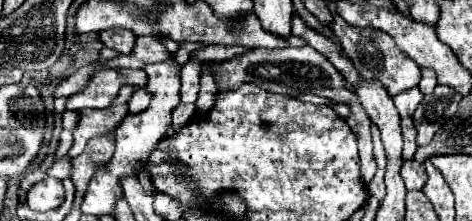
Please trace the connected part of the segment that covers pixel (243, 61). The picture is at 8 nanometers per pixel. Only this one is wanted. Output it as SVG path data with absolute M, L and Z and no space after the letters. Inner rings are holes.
M306 46L306 48L280 48L280 50L250 50L244 56L238 56L234 60L222 62L216 70L216 82L218 82L218 90L234 90L244 82L252 82L258 84L262 90L268 92L278 92L278 94L298 94L298 92L312 92L342 104L350 106L350 116L348 116L348 126L350 130L354 130L354 136L358 140L358 152L360 158L360 178L364 183L370 182L373 178L377 165L372 156L372 136L370 136L370 118L366 116L356 92L346 88L346 80L344 76L314 48Z

